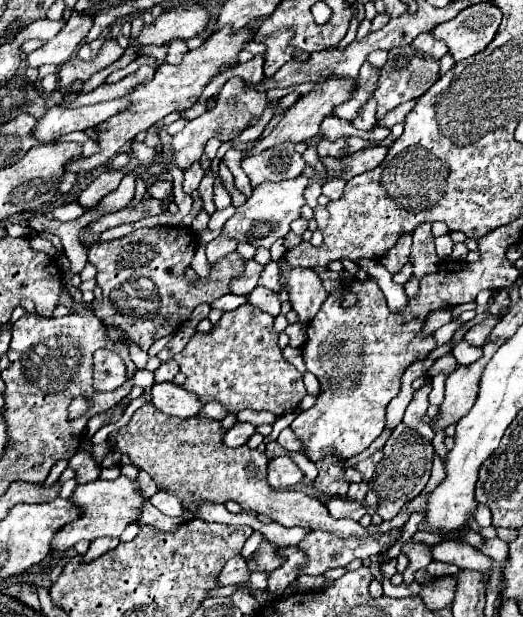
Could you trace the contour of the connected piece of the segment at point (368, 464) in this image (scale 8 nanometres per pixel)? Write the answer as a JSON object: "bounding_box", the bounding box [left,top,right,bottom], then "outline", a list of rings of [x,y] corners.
{"bounding_box":[355,449,383,481],"outline":[[[379,449],[379,451],[375,451],[371,457],[359,461],[359,463],[355,465],[355,469],[363,473],[363,477],[365,477],[363,481],[369,481],[369,479],[371,479],[371,475],[373,475],[373,471],[375,471],[375,465],[381,461],[381,457],[383,457],[383,451]]]}

